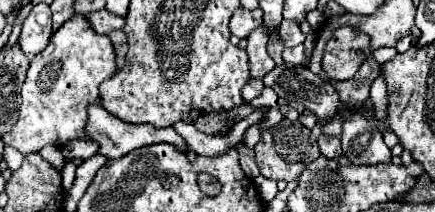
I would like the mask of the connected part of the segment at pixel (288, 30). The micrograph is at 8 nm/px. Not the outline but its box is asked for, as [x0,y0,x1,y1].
[280,20,305,47]

